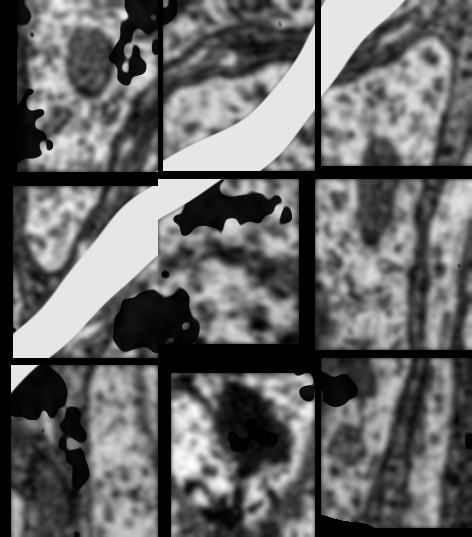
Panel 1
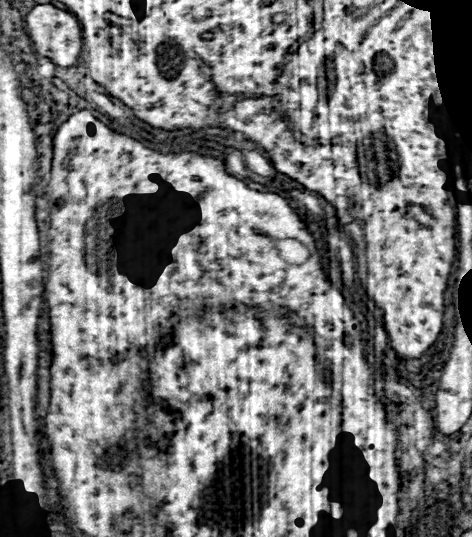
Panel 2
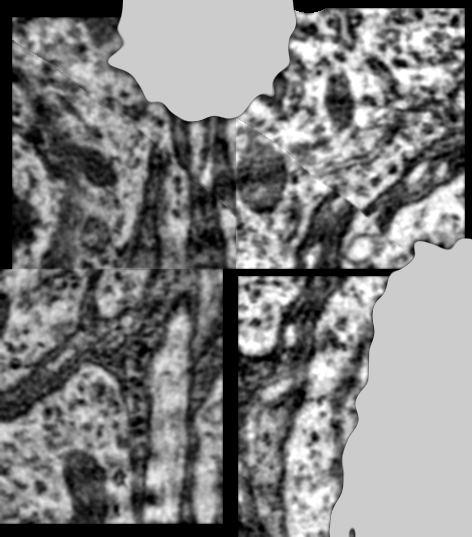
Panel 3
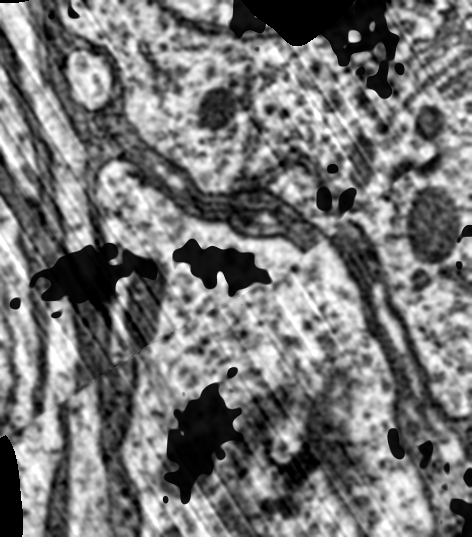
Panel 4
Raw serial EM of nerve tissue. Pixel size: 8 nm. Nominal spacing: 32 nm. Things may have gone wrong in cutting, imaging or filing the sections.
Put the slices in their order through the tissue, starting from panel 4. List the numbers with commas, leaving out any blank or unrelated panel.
4, 1, 3, 2

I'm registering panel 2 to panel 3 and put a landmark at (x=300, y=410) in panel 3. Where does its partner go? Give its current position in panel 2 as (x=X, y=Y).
(x=374, y=408)

